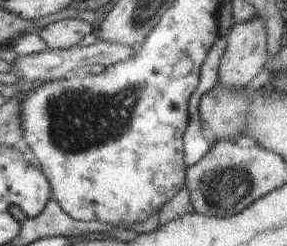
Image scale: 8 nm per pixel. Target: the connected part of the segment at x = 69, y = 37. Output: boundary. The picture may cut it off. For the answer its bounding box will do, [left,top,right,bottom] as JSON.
[40,19,93,49]

